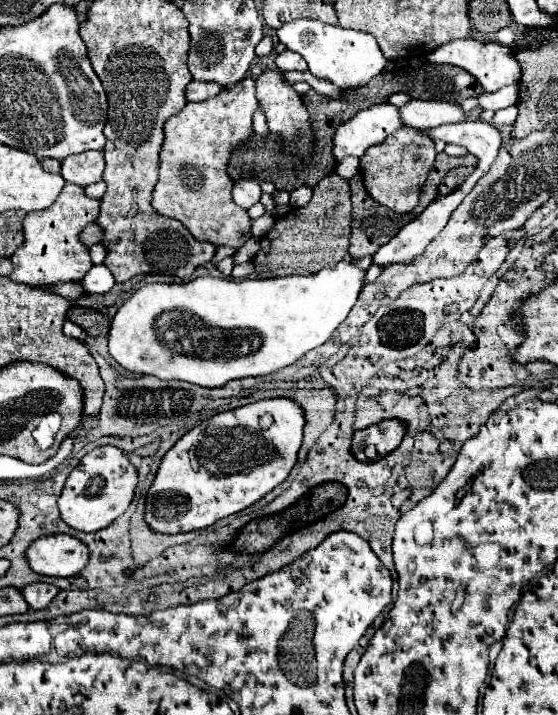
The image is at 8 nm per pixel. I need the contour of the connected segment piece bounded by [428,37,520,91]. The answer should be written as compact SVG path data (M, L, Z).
M470 37L456 39L456 41L450 41L450 43L434 49L428 55L428 61L430 63L448 63L448 65L456 65L456 67L470 71L480 81L484 91L498 91L504 85L516 85L520 81L520 65L518 65L518 59L514 57L514 51L500 43L480 43Z

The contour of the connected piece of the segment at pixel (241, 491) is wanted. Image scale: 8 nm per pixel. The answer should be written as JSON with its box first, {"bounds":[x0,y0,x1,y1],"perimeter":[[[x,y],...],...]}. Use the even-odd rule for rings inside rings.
{"bounds":[144,399,304,535],"perimeter":[[[266,399],[256,401],[234,411],[218,413],[208,421],[196,425],[178,443],[162,457],[154,483],[146,493],[146,509],[144,521],[154,533],[176,535],[188,533],[196,529],[206,529],[214,525],[218,519],[240,513],[246,507],[260,501],[266,493],[270,493],[276,485],[280,485],[292,471],[298,449],[302,443],[302,427],[304,413],[298,403],[292,399]]]}

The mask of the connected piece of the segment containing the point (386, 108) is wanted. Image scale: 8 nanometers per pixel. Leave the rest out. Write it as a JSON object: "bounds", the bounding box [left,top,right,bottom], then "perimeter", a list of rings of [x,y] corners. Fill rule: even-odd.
{"bounds":[334,105,402,161],"perimeter":[[[374,105],[372,109],[362,109],[358,111],[358,117],[352,117],[350,121],[342,123],[336,129],[334,135],[334,157],[336,161],[354,155],[362,157],[362,153],[378,145],[380,141],[386,139],[386,135],[394,133],[396,129],[402,127],[398,107],[394,105]]]}

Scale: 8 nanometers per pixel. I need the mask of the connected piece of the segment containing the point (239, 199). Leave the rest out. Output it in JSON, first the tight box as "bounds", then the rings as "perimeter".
{"bounds":[232,179,262,209],"perimeter":[[[240,179],[234,181],[234,189],[232,189],[232,197],[234,203],[242,209],[250,209],[254,203],[260,201],[262,189],[260,189],[260,181],[258,179]]]}

